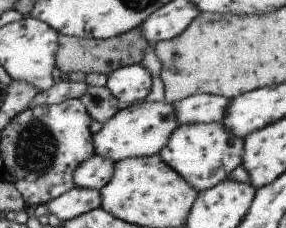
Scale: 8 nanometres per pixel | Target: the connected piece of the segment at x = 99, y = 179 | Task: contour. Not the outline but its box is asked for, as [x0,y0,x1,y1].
[75,154,117,190]

